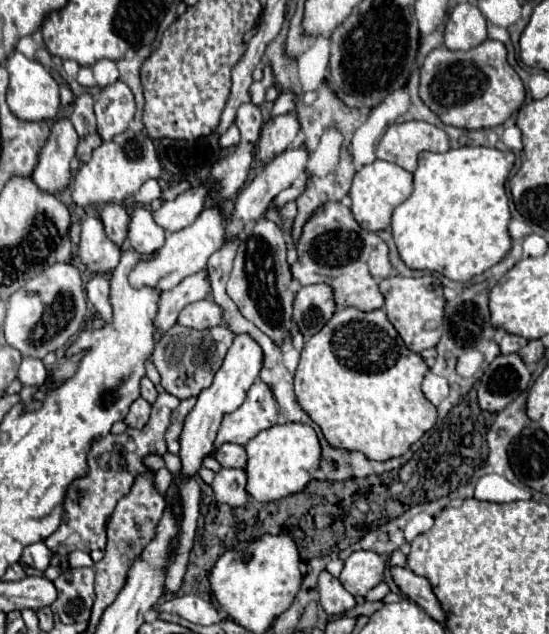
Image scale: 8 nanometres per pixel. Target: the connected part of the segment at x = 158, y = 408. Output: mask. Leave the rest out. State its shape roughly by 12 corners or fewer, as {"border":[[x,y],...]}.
{"border":[[159,393],[143,429],[91,445],[87,475],[69,483],[59,529],[45,545],[105,549],[115,505],[143,459],[165,455],[179,399]]}

